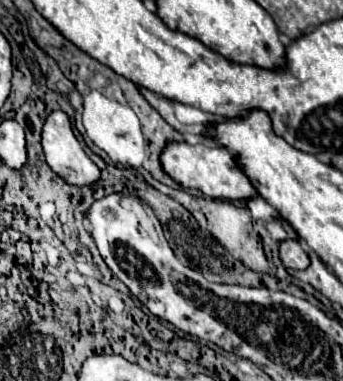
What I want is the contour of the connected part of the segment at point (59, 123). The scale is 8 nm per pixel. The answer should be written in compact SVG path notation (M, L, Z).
M54 110L42 128L42 148L48 166L68 184L84 186L100 178L98 166L86 156L72 132L70 118L62 110Z

